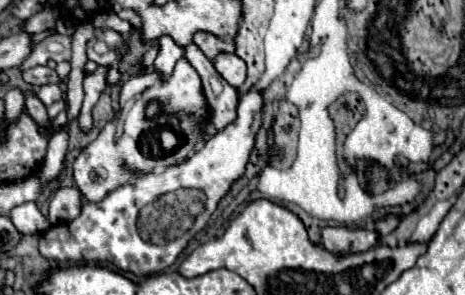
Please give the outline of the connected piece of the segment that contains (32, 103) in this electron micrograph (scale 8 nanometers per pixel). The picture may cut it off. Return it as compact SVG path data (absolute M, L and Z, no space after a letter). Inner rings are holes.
M25 92L25 108L27 112L35 118L35 122L43 128L47 128L47 108L43 106L43 102L37 98L35 92Z

